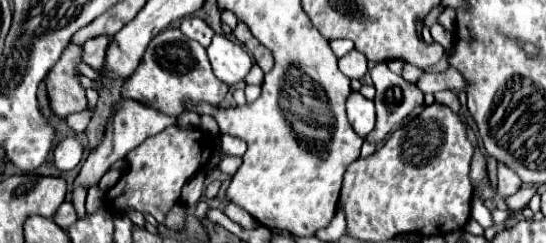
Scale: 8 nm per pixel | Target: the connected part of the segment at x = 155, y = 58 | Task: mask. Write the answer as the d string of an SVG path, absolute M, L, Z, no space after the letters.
M169 27L151 39L139 63L139 69L123 83L121 95L127 99L137 99L139 103L153 107L165 115L181 115L185 111L185 101L219 105L225 99L227 91L229 85L215 77L205 47L185 35L181 37L179 29Z

